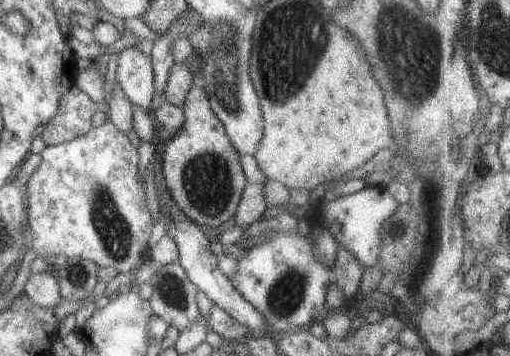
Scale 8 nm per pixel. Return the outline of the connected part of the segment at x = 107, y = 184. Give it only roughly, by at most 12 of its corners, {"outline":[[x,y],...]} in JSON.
{"outline":[[108,119],[45,146],[25,251],[125,280],[154,224]]}

